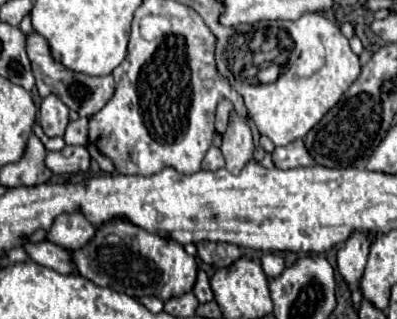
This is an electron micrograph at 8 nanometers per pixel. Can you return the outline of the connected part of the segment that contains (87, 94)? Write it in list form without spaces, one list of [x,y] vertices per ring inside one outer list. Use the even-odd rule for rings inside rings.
[[[41,34],[27,36],[27,54],[29,54],[29,60],[33,64],[33,74],[37,80],[39,96],[45,98],[49,94],[55,94],[55,96],[59,96],[59,100],[65,106],[69,106],[69,110],[75,110],[79,116],[91,118],[111,100],[111,94],[115,92],[111,76],[89,78],[85,74],[75,74],[71,70],[63,70],[63,66],[59,66],[59,62],[55,62],[55,58],[51,58],[51,46],[47,46],[47,40]]]

